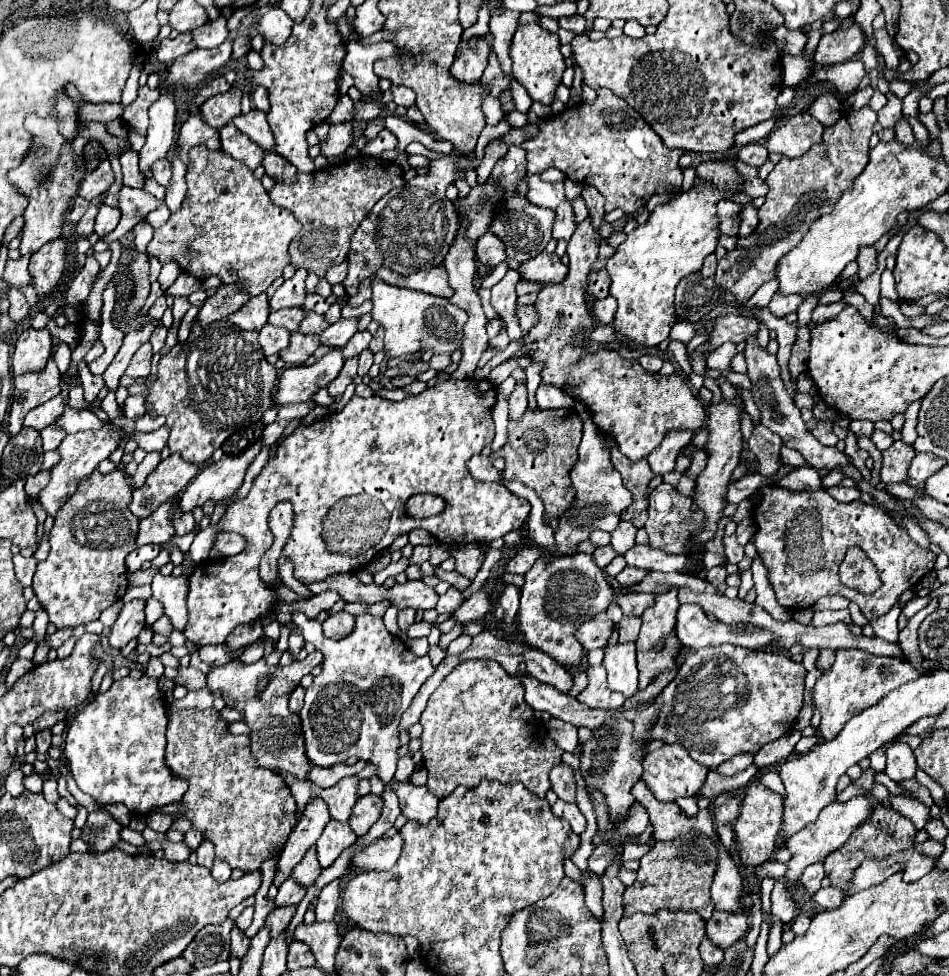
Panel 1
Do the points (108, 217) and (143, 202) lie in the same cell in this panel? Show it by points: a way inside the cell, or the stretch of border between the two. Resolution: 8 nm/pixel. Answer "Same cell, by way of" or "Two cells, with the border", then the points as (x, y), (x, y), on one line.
Two cells, with the border (101, 238), (108, 236), (112, 231), (114, 231), (114, 229), (116, 229), (121, 218), (121, 209), (118, 208)

